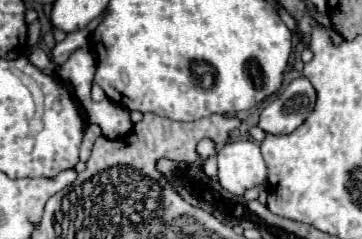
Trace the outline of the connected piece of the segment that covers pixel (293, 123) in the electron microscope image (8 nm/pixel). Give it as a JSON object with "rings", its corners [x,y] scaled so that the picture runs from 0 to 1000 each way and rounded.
{"rings":[[[845,322],[812,331],[718,473],[713,531],[751,565],[790,565],[823,540],[873,431],[873,381]]]}

